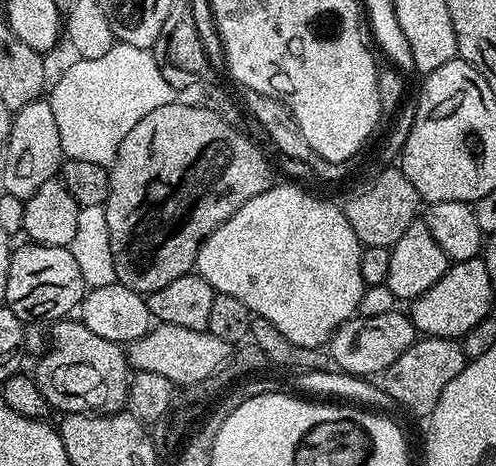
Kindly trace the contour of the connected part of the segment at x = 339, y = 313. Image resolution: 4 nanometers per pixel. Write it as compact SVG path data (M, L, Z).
M275 182L272 183L269 190L257 194L255 198L246 200L224 224L217 226L217 230L213 230L213 234L209 234L205 238L205 242L199 248L197 272L198 275L205 277L211 283L216 292L238 298L240 302L245 302L245 306L249 306L251 313L258 319L273 322L273 326L277 326L277 330L281 330L281 334L285 334L285 338L289 338L289 342L306 348L322 349L330 341L336 330L358 313L358 302L361 301L365 289L361 278L361 254L363 249L364 245L360 244L357 234L353 234L353 226L349 226L346 211L340 205L338 208L337 205L330 204L327 200L318 200L317 197L310 196L305 189L298 188L295 184Z

